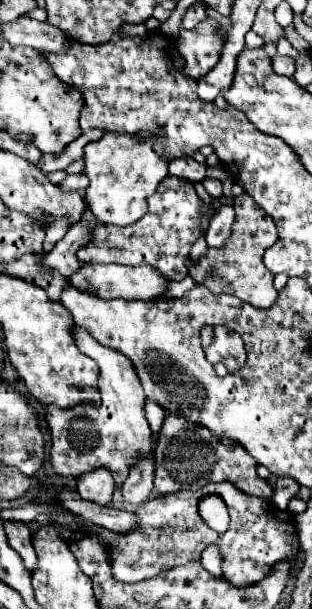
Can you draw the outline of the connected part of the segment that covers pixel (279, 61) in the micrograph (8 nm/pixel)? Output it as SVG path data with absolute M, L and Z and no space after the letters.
M276 55L272 57L272 69L280 75L288 75L292 77L294 75L294 59L292 57L282 57L282 55Z

